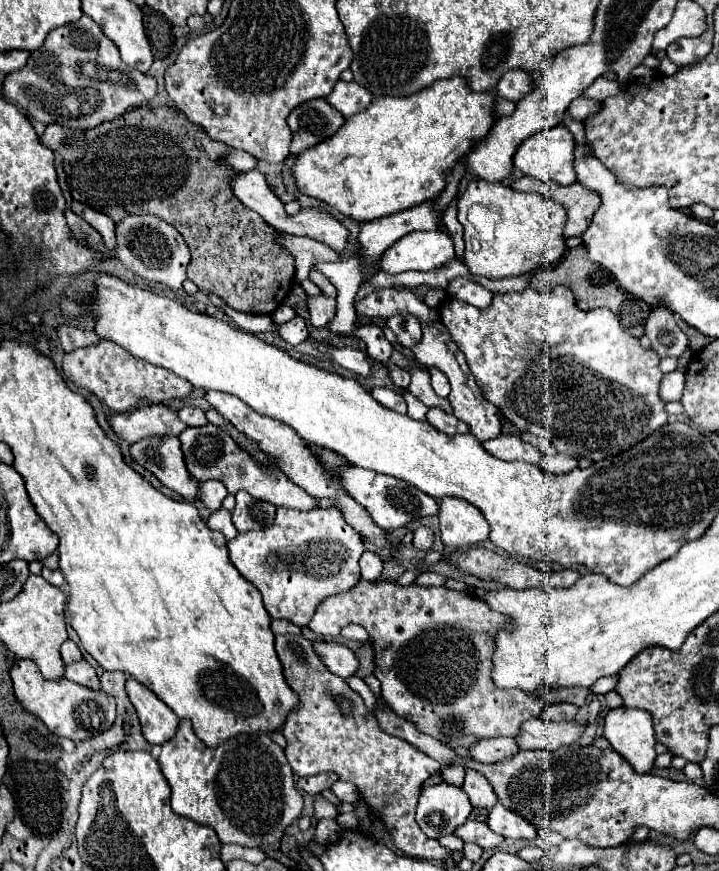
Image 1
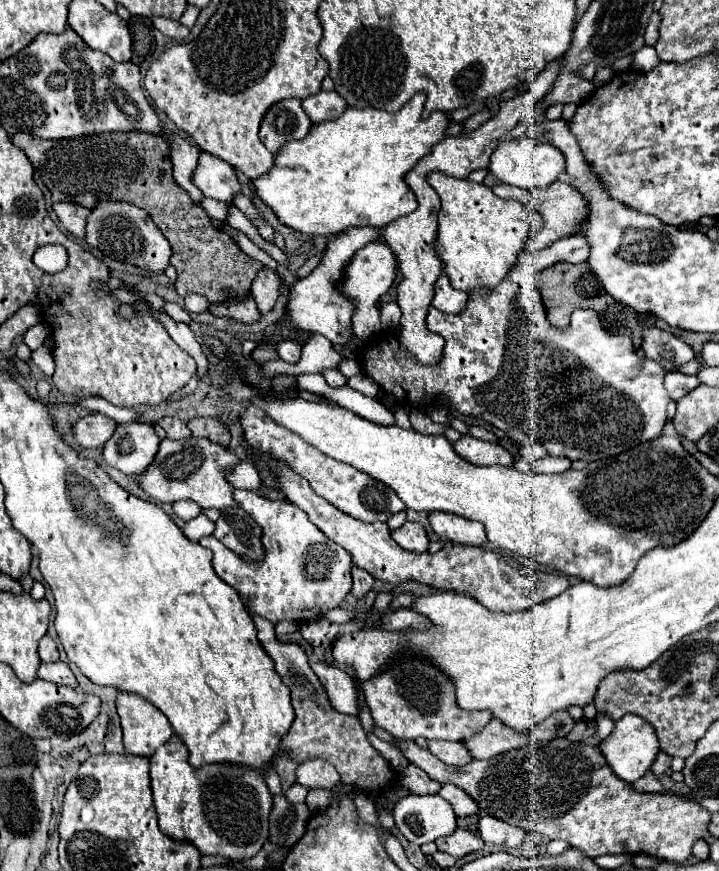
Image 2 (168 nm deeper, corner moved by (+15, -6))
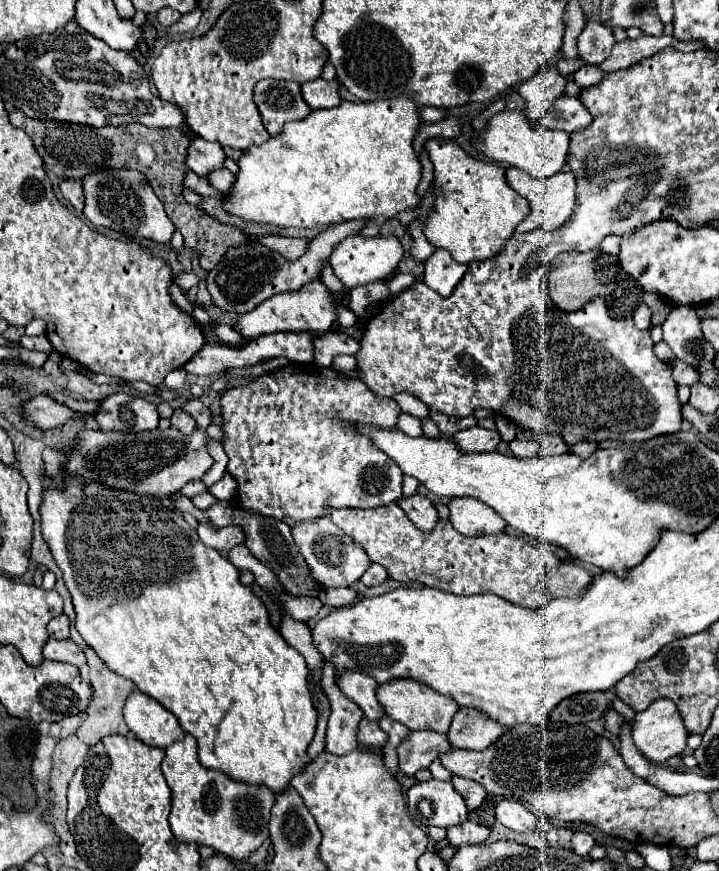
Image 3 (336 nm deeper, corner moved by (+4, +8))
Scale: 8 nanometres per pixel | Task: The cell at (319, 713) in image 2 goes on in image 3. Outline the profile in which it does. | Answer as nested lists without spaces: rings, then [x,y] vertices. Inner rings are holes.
[[[367,718],[361,720],[359,730],[357,730],[359,748],[363,748],[363,750],[381,750],[387,744],[387,738],[389,738],[387,732],[383,732],[377,722],[371,722]]]

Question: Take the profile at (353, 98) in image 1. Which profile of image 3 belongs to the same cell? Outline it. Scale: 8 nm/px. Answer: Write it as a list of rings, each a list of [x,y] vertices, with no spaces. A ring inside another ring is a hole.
[[[317,78],[313,82],[301,84],[303,98],[307,100],[307,104],[313,110],[339,106],[343,102],[343,98],[339,94],[339,88],[341,88],[341,82],[337,82],[337,80],[323,80],[323,78]]]

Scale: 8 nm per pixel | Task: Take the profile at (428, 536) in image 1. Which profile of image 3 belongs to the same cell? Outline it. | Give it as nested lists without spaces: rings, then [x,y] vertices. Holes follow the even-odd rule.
[[[411,496],[411,498],[401,498],[399,506],[407,514],[407,518],[423,532],[431,532],[437,526],[437,508],[425,498],[425,496]]]

